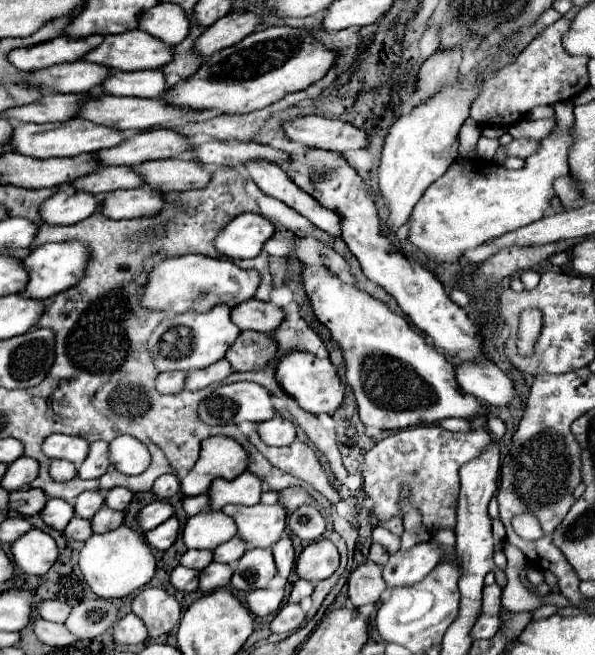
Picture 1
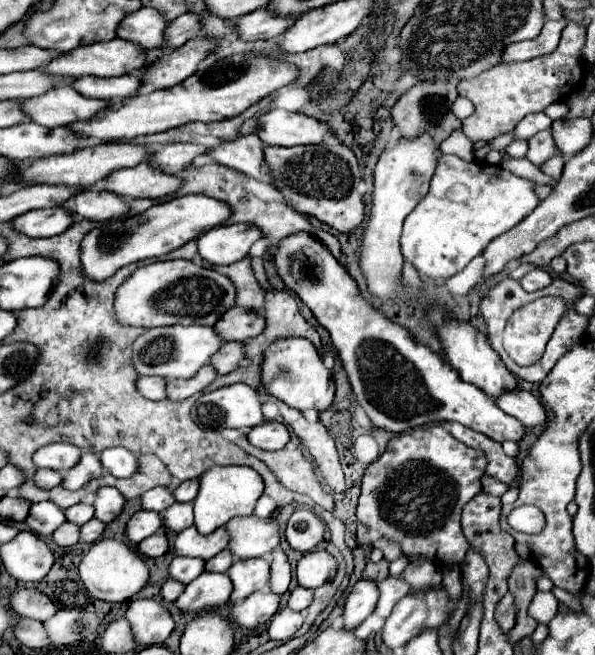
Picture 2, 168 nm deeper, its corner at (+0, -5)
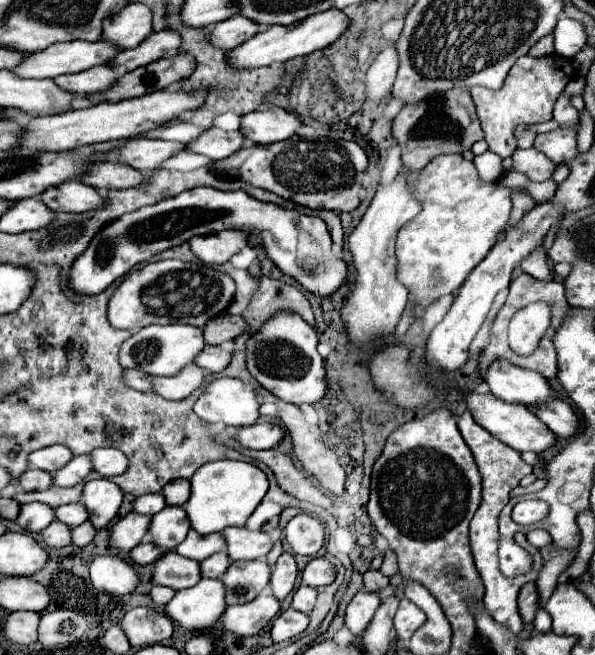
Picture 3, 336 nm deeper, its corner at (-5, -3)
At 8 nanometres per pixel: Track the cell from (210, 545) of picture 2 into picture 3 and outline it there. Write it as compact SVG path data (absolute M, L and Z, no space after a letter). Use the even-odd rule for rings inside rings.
M189 530L187 538L185 538L175 550L177 550L181 556L185 556L185 558L203 562L205 558L213 556L215 552L225 550L225 538L223 538L221 532L219 532L219 534L207 534L207 536L201 536L199 532Z

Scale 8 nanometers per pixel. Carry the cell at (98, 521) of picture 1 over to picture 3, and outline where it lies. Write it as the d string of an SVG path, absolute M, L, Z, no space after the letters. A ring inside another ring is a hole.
M87 520L87 522L83 522L81 526L75 526L73 528L73 544L75 546L87 546L91 540L93 540L93 536L95 536L95 526Z

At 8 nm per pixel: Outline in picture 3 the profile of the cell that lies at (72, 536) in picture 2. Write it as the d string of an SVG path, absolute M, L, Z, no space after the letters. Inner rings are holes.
M53 522L51 526L47 526L47 530L41 532L41 538L45 540L47 546L61 548L61 546L71 544L71 528L63 522Z

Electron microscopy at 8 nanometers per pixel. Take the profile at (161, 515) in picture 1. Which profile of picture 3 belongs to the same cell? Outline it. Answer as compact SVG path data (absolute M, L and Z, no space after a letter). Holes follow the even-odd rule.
M129 512L113 526L111 544L121 552L133 550L141 542L141 538L149 532L149 524L151 524L151 516Z

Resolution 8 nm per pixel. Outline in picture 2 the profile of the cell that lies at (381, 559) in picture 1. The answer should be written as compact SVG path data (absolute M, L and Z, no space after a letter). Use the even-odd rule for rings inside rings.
M386 560L368 562L364 568L364 578L368 578L368 580L380 582L380 580L386 580L386 576L388 576L388 562Z

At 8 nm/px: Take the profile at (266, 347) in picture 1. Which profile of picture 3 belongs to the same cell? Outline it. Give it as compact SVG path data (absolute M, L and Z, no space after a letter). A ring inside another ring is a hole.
M207 346L207 350L203 350L199 358L195 358L195 364L203 366L203 370L207 372L221 372L223 368L229 366L229 362L231 362L231 352L225 352L219 346Z

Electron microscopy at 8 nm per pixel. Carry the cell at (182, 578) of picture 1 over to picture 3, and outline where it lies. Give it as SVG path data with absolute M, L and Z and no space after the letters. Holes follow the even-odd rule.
M153 586L153 590L151 590L153 602L157 602L157 604L161 604L161 606L165 606L173 596L175 596L175 590L171 590L171 588L167 588L167 586Z

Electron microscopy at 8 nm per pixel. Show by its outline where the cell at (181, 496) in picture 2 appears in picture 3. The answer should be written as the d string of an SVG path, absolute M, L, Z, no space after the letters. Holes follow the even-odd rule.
M171 480L165 488L163 488L163 496L167 498L169 506L183 506L189 496L191 496L191 484L189 480Z

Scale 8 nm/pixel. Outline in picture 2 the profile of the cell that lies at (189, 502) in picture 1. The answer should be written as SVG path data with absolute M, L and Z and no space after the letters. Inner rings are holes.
M174 502L170 508L166 508L166 512L162 512L162 528L166 532L182 532L184 528L192 526L192 504L180 504Z

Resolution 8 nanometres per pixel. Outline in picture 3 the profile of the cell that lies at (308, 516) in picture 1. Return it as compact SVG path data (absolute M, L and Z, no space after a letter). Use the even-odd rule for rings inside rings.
M297 514L285 526L285 538L295 554L313 556L325 542L325 528L315 516Z

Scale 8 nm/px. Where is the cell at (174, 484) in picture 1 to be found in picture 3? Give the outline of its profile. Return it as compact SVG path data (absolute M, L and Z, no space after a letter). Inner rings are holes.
M155 492L155 494L143 494L143 496L139 496L133 506L135 506L135 512L153 516L159 510L163 510L167 506L167 502L165 502L165 496L161 492Z

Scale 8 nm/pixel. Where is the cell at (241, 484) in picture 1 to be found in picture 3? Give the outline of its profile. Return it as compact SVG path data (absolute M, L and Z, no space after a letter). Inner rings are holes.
M217 460L201 466L191 478L191 498L183 506L191 520L191 528L199 534L221 532L227 526L245 526L247 518L267 494L269 482L255 464L239 460Z

